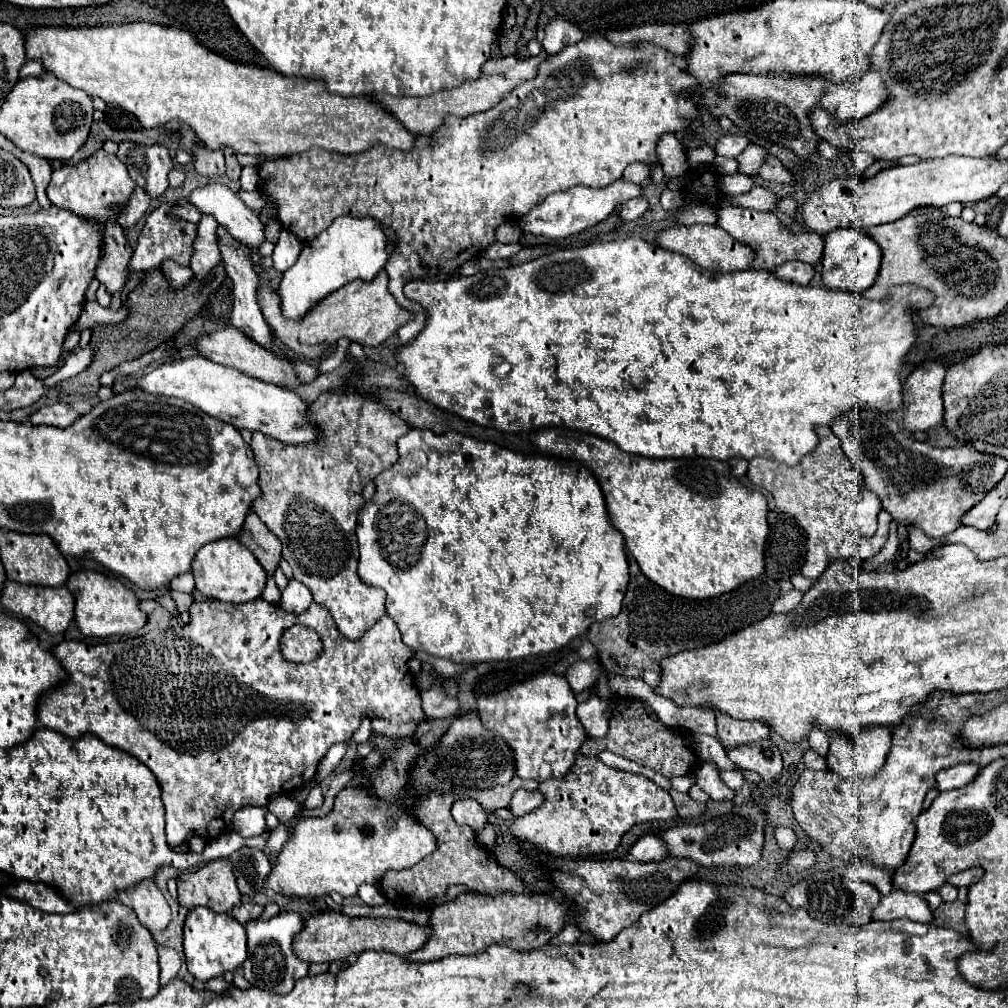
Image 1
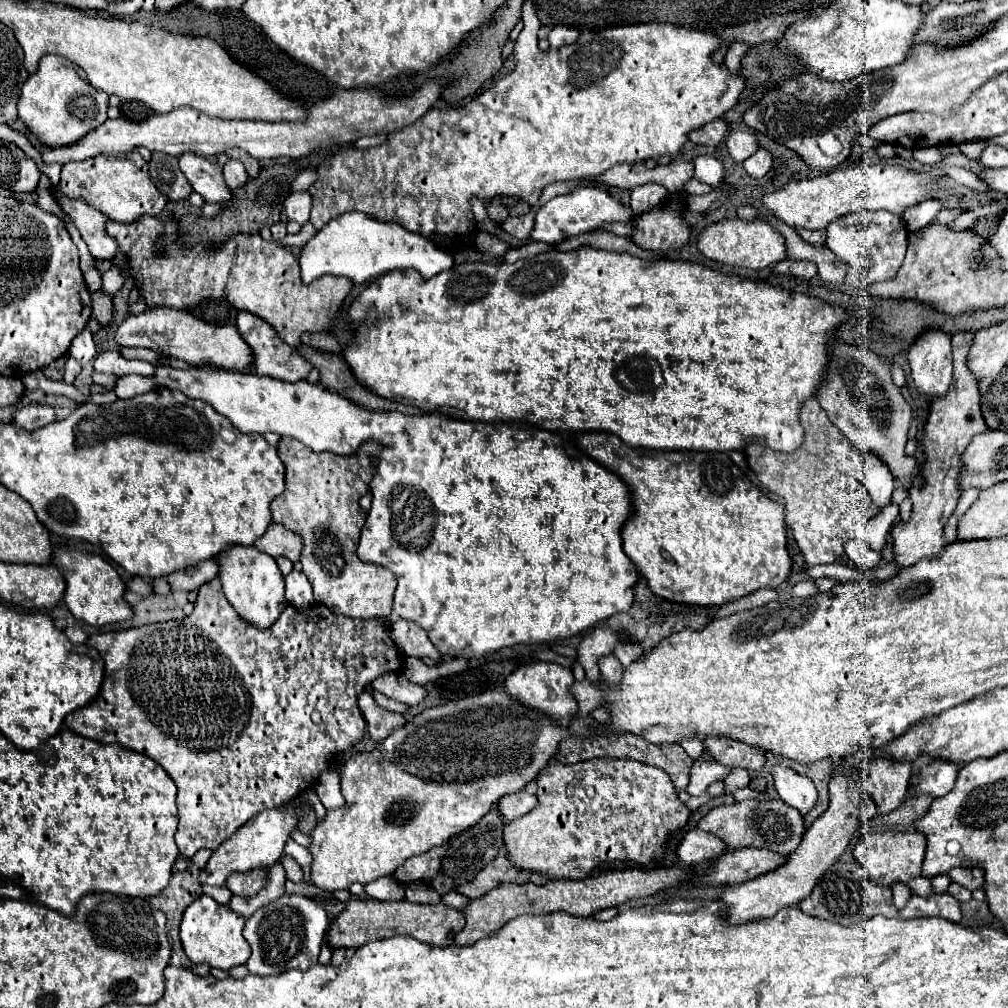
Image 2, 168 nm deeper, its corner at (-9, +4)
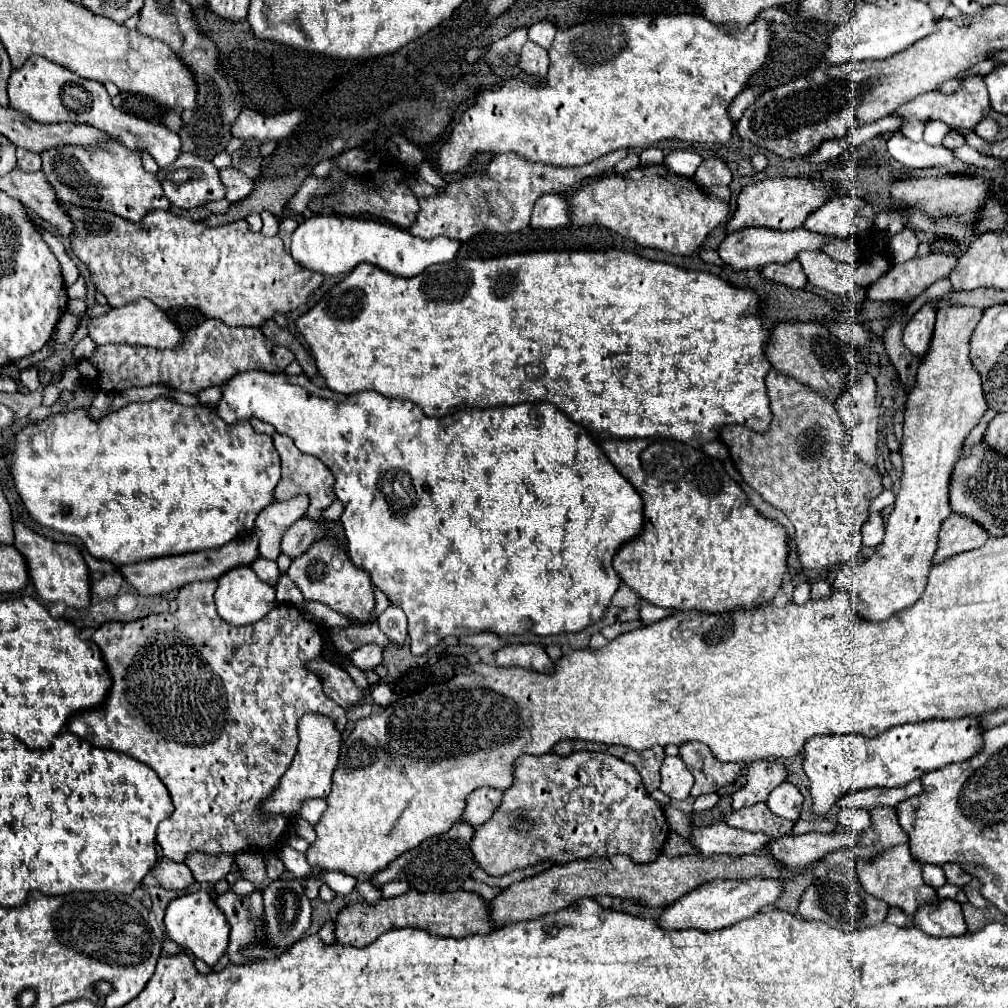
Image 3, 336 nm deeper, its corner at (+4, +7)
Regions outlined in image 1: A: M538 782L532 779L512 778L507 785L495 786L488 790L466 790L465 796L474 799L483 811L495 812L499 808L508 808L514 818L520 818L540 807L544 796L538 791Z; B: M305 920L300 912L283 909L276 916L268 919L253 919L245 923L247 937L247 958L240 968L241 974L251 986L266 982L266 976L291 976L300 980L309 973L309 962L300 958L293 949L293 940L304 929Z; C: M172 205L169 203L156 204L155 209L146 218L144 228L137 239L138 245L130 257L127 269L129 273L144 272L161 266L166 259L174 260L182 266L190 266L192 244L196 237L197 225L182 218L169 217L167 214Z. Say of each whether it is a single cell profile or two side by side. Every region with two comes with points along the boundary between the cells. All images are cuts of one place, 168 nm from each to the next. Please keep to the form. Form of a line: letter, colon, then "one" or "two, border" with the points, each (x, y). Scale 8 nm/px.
A: two, border (536, 789), (519, 788), (509, 799), (507, 807)
B: one
C: one

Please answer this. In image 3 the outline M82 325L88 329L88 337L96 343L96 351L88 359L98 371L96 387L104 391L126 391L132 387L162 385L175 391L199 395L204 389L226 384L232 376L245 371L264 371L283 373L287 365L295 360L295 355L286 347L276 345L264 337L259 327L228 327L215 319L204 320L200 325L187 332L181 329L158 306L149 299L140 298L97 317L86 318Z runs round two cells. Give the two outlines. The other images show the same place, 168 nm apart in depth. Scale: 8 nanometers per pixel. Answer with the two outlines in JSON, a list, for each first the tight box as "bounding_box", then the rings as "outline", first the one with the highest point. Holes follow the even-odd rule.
[{"bounding_box":[82,298,185,349],"outline":[[[140,298],[121,307],[112,307],[110,311],[97,317],[86,318],[82,325],[88,329],[88,337],[97,346],[106,344],[126,344],[154,347],[155,349],[175,349],[183,342],[185,332],[172,321],[167,312],[161,311],[149,299]]]},{"bounding_box":[88,319,295,395],"outline":[[[215,319],[204,320],[185,332],[183,342],[175,349],[106,344],[97,346],[88,359],[98,371],[96,387],[104,391],[126,391],[132,387],[162,385],[175,391],[199,395],[204,389],[226,384],[232,376],[245,371],[283,373],[295,355],[286,347],[264,337],[259,327],[228,327]]]}]

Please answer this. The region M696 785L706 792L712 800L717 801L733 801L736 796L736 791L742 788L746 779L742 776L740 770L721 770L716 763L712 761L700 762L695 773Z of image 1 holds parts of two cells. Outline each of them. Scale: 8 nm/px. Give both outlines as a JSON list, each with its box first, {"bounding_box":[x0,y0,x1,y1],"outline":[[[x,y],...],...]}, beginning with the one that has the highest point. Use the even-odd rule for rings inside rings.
[{"bounding_box":[695,761,736,801],"outline":[[[712,761],[700,762],[695,773],[696,785],[706,792],[712,800],[733,801],[736,791],[731,790],[720,780],[719,766]]]},{"bounding_box":[719,769,746,791],"outline":[[[719,769],[720,780],[730,787],[731,790],[737,791],[742,788],[746,779],[742,776],[740,770],[721,770]]]}]

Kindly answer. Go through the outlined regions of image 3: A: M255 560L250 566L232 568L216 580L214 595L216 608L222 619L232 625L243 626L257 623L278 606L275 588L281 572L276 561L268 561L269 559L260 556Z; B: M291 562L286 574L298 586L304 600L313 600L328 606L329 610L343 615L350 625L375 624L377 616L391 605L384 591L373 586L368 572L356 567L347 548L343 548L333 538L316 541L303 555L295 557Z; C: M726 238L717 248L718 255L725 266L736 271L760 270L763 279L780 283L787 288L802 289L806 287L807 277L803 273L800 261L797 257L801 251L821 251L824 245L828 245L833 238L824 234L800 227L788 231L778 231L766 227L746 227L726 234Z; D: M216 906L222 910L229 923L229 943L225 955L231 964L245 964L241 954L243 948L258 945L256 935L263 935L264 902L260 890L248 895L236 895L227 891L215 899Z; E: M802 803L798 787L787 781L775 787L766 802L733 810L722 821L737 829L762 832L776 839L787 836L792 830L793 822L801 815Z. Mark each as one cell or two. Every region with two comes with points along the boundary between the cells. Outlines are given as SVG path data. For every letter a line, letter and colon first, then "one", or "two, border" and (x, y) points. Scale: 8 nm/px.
A: two, border (249, 566), (261, 580), (275, 587)
B: two, border (373, 586), (375, 604), (372, 613), (376, 616)
C: two, border (796, 259), (794, 258), (784, 263), (772, 262), (766, 264), (760, 270)
D: one
E: two, border (766, 802), (773, 812), (792, 822)

